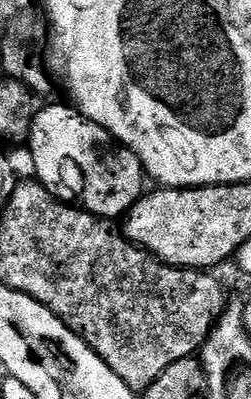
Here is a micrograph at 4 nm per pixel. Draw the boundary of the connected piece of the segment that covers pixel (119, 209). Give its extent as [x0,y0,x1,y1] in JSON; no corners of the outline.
[29,104,144,218]

